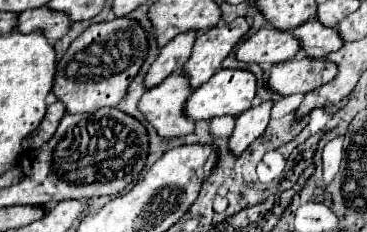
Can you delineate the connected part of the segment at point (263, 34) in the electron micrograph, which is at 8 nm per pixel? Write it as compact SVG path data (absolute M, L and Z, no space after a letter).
M261 28L251 34L243 44L237 46L235 56L239 62L259 64L261 68L269 68L263 64L279 64L295 58L299 52L299 40L291 36L291 32L281 32L275 28Z

